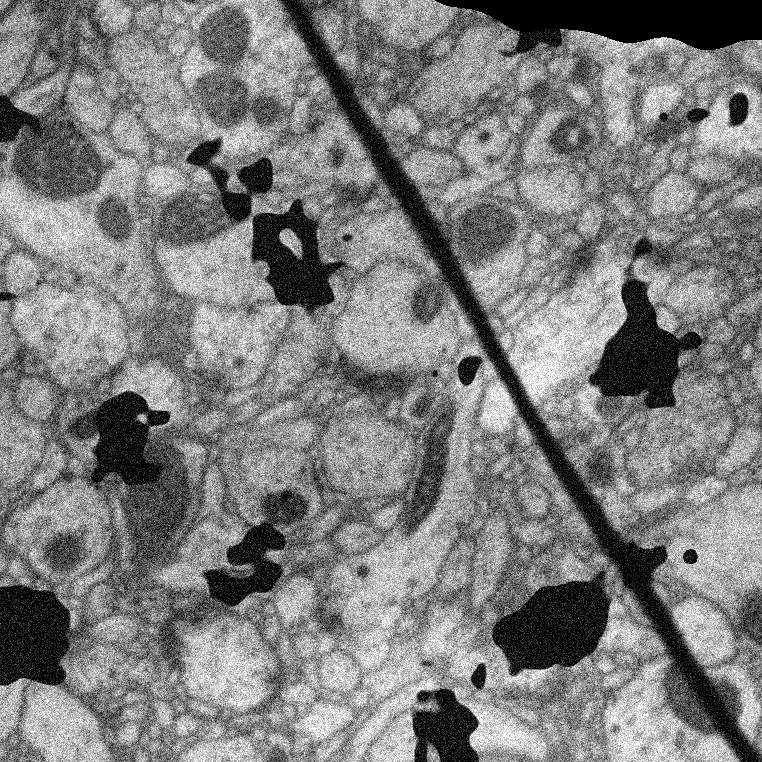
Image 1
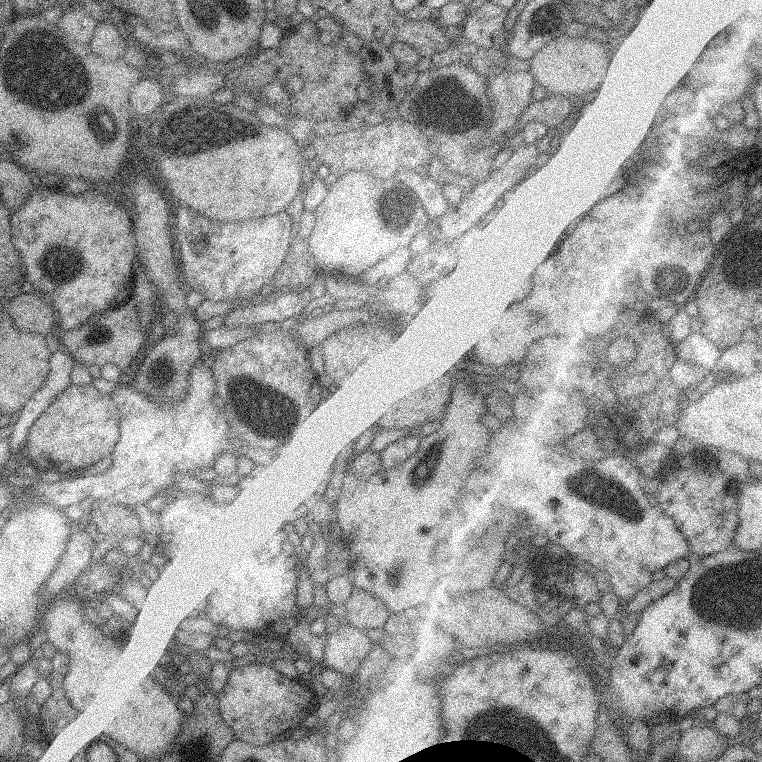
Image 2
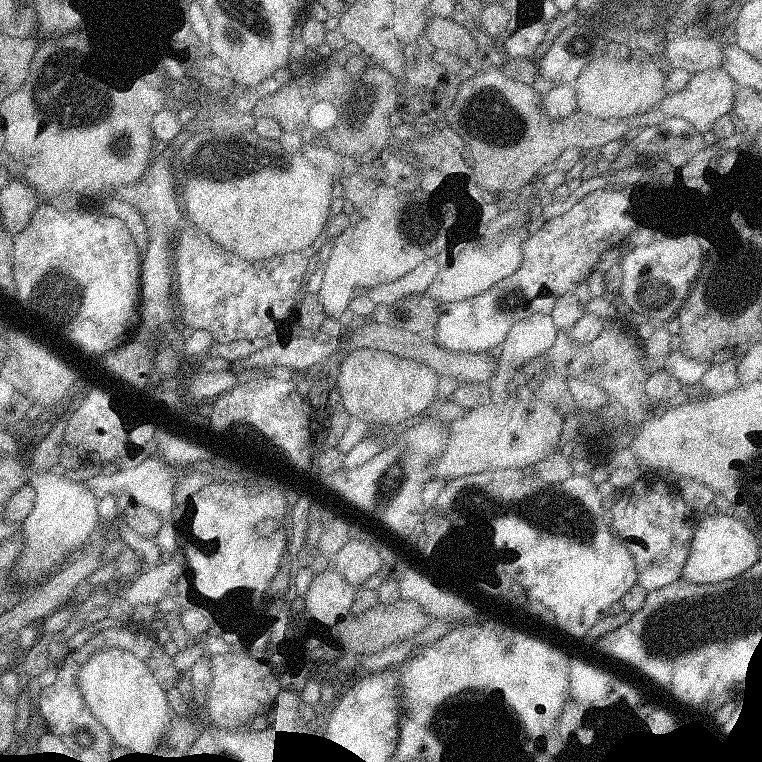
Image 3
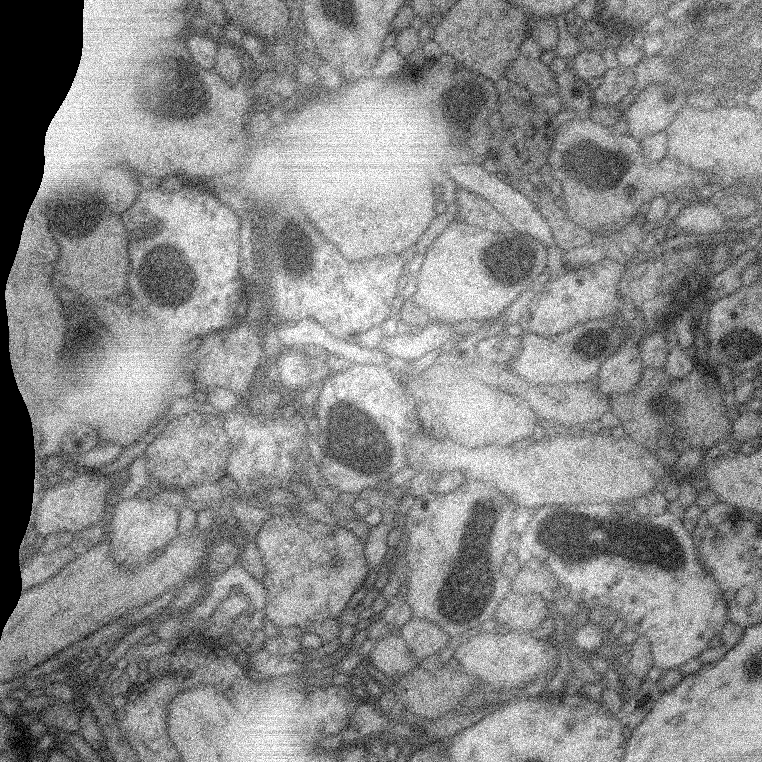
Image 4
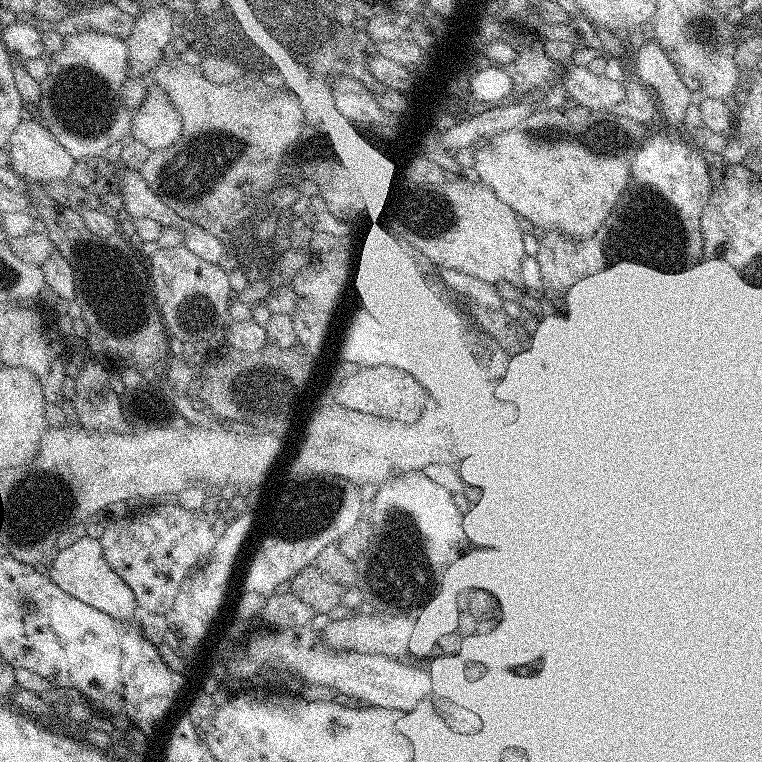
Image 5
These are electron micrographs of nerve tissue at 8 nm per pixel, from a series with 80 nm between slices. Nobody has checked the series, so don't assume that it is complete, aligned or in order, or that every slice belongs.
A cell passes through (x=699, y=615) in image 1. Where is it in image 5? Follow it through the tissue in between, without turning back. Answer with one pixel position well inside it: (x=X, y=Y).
(x=80, y=572)

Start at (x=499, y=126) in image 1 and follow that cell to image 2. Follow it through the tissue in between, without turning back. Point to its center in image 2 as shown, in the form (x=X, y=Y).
(x=485, y=27)

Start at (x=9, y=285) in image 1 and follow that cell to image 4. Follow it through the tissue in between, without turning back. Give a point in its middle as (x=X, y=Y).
(x=119, y=187)

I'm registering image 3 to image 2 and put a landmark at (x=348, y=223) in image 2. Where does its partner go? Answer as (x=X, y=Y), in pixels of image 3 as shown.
(x=374, y=233)

